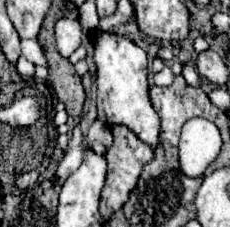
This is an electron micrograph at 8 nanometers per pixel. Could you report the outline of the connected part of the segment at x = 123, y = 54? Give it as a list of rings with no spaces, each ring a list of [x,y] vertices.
[[[92,30],[88,34],[90,42],[94,44],[92,60],[96,64],[96,106],[98,106],[98,120],[104,124],[124,124],[128,126],[140,140],[156,148],[158,144],[158,132],[160,132],[160,118],[154,112],[148,96],[148,62],[146,52],[136,46],[132,40],[128,40],[122,34],[112,32],[100,32]]]

